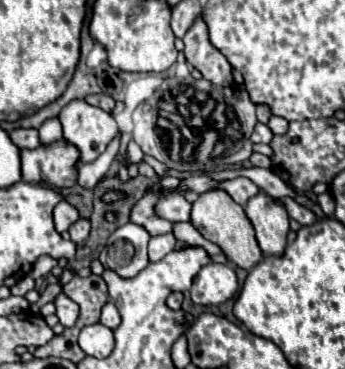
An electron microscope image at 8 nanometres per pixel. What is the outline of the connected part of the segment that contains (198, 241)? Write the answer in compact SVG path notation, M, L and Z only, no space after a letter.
M174 222L172 224L172 234L184 242L184 244L190 244L190 246L202 246L206 248L210 254L222 254L220 246L216 246L214 242L208 242L206 238L202 238L202 234L190 224L190 222Z

